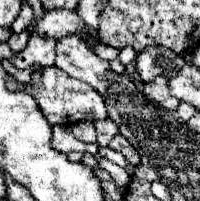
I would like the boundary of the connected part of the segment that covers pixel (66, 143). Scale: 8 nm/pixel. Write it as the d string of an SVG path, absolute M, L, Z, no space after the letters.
M56 124L52 130L54 130L54 132L52 132L52 146L54 146L56 150L60 150L60 152L70 152L70 148L72 148L72 150L78 150L78 152L90 152L92 156L98 154L98 144L84 144L84 142L80 142L80 140L72 138L70 128Z

